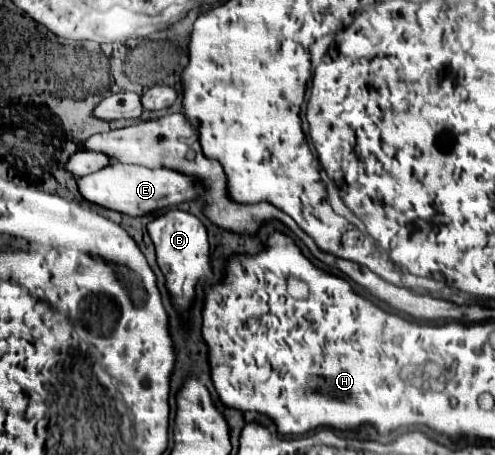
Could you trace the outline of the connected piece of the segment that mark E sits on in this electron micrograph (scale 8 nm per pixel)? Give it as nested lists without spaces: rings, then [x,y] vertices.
[[[110,163],[100,171],[78,179],[78,193],[82,199],[96,203],[104,209],[120,211],[132,217],[142,217],[184,201],[192,201],[200,195],[200,191],[202,191],[200,185],[190,183],[190,179],[186,179],[186,175],[178,175],[178,171],[146,169],[146,167],[134,167],[122,163]]]

